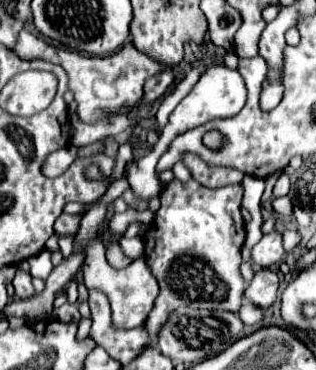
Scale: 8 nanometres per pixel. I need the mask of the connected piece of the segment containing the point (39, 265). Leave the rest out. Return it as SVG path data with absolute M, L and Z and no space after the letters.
M42 250L42 254L30 258L28 262L30 262L30 274L36 276L36 278L46 280L48 274L52 272L52 262L50 262L50 254L48 254L48 250Z

